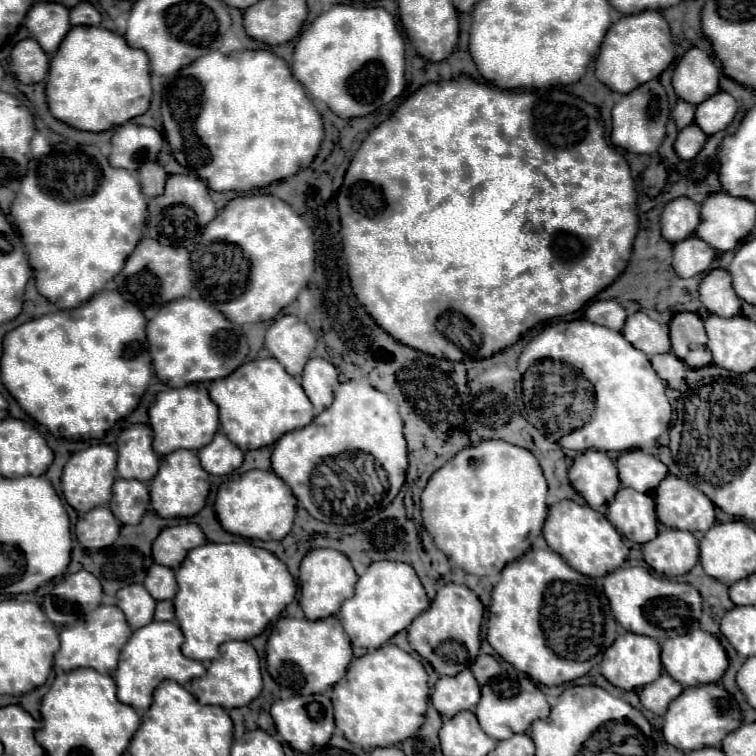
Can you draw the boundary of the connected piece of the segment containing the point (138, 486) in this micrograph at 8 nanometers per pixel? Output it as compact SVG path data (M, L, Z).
M117 479L113 485L111 511L123 525L141 523L149 507L149 489L137 479Z

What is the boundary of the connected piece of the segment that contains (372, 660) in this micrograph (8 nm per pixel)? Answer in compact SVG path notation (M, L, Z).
M383 645L375 649L373 653L367 653L363 657L357 657L351 661L351 667L347 669L347 675L335 683L333 687L333 709L335 709L335 725L343 731L345 739L355 743L363 749L375 749L375 747L393 747L401 743L403 739L409 739L419 731L425 719L427 703L429 703L429 685L427 685L427 673L415 657L411 657L407 651L399 649L397 645Z

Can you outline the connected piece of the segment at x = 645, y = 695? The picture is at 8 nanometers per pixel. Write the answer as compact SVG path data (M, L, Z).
M663 673L659 679L655 679L655 683L649 683L639 691L639 699L641 699L641 705L651 713L665 715L671 699L679 697L681 691L683 687L675 683L675 679L671 679L667 673Z

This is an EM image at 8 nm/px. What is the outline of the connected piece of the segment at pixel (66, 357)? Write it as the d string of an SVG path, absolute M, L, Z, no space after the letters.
M101 291L97 295L93 295L87 303L75 307L75 309L69 309L69 311L57 311L57 313L51 313L51 315L43 315L39 319L33 319L29 323L23 323L19 325L17 329L9 331L5 335L5 351L3 351L3 357L1 357L1 381L3 385L7 387L7 391L17 399L17 403L43 427L47 427L53 435L57 438L64 438L66 440L100 440L119 419L127 417L137 405L139 405L139 399L143 397L145 389L147 389L147 383L151 379L151 357L149 357L149 345L147 345L147 337L145 337L145 315L141 313L137 307L131 307L131 303L127 303L117 291Z

